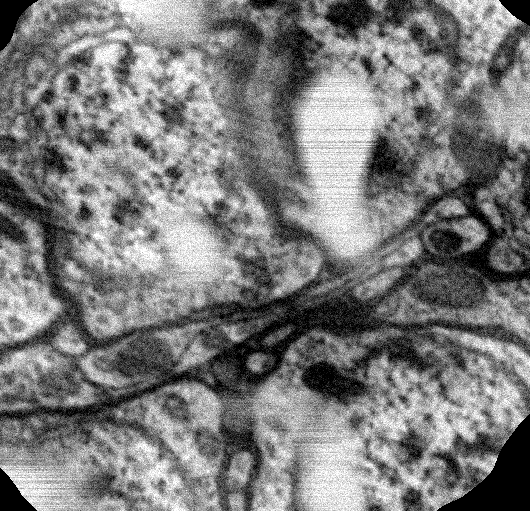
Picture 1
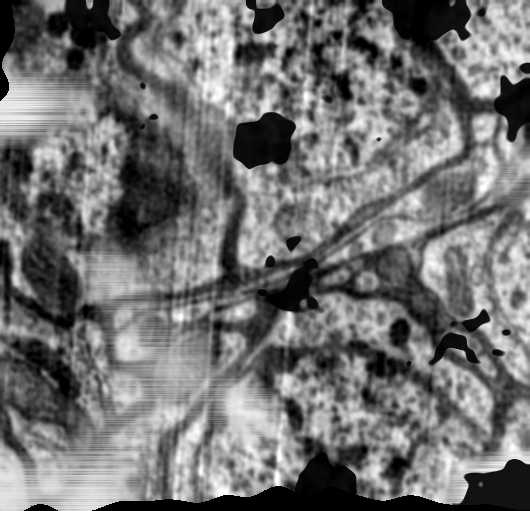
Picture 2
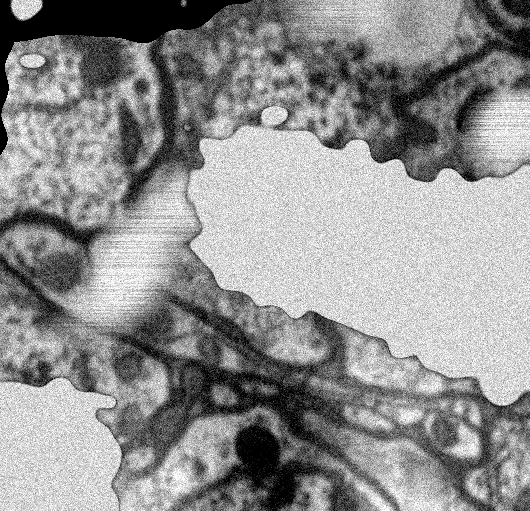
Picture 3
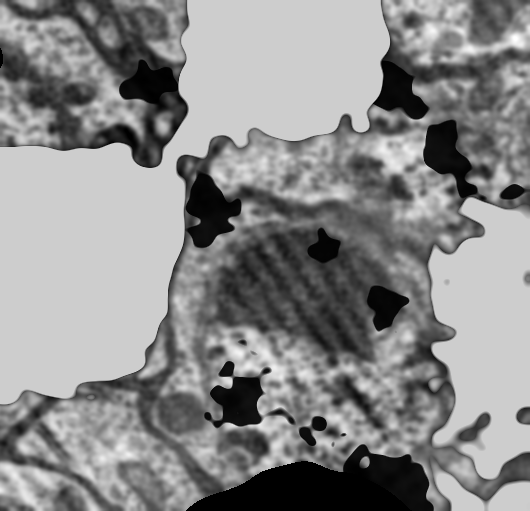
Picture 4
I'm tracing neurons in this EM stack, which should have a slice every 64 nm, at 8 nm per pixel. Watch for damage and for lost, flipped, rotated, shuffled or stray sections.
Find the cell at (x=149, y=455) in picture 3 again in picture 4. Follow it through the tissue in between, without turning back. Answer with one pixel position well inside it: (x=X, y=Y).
(x=109, y=39)

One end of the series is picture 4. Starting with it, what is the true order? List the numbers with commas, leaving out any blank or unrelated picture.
4, 3, 1, 2

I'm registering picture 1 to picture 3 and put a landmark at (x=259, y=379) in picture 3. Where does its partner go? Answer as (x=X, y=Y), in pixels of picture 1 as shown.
(x=277, y=327)

